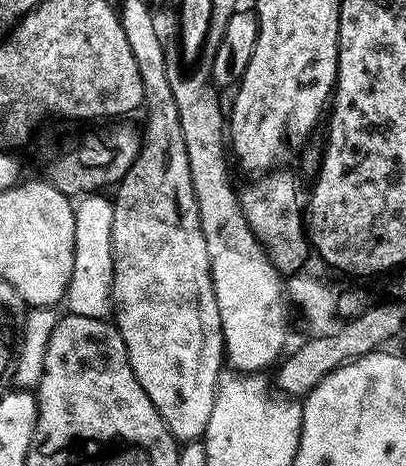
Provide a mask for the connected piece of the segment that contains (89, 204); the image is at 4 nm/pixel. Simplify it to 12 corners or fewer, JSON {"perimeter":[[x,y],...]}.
{"perimeter":[[86,194],[75,208],[70,313],[115,309],[114,202]]}

